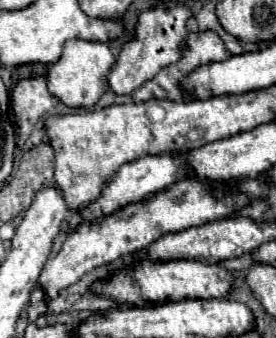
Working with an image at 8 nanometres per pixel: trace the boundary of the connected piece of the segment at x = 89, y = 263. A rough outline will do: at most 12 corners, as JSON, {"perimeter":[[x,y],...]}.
{"perimeter":[[185,178],[55,238],[45,300],[89,270],[249,200]]}

